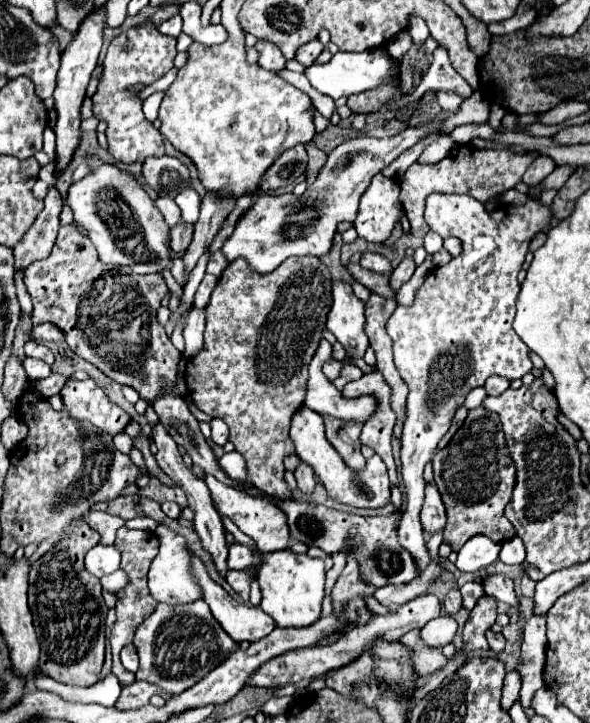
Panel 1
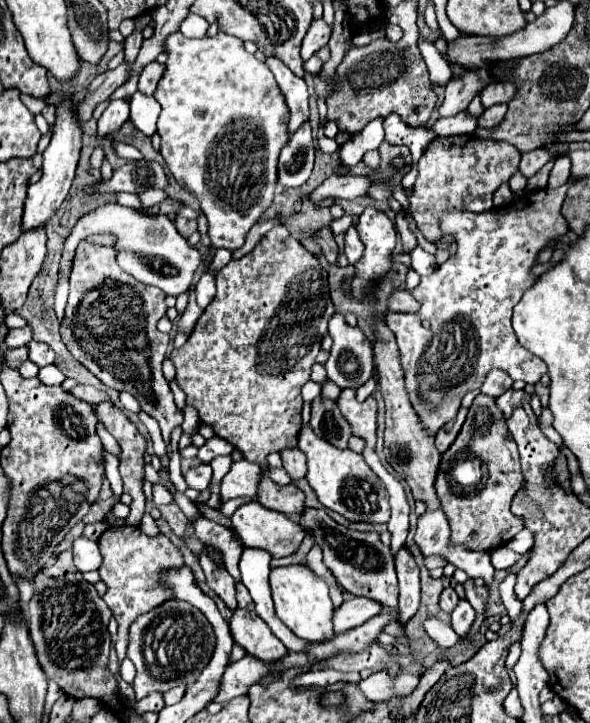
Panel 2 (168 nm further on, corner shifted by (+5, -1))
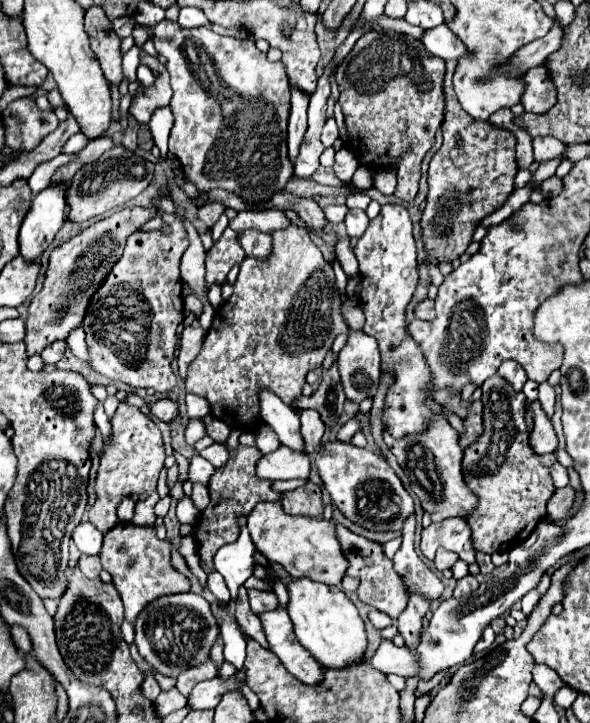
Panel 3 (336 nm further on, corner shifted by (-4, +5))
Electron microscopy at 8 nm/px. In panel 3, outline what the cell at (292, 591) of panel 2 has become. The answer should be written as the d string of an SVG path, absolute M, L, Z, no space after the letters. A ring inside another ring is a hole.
M292 578L288 584L288 614L294 624L294 632L304 648L328 668L344 668L358 658L362 658L366 650L366 632L362 618L358 616L356 606L346 598L346 594L338 586L328 586L322 582L314 582L310 578Z

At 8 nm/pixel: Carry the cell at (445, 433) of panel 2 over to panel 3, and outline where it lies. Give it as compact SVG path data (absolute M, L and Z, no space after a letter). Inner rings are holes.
M480 400L470 404L468 416L462 422L464 422L464 434L460 436L458 444L462 448L466 448L466 444L472 444L472 440L476 440L482 430L482 402Z

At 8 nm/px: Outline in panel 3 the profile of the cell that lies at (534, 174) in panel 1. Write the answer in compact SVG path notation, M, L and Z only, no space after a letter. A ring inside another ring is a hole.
M544 136L544 138L532 138L534 144L534 160L538 164L554 160L554 158L562 158L562 154L566 152L566 144L562 144L560 140L552 138L552 136Z

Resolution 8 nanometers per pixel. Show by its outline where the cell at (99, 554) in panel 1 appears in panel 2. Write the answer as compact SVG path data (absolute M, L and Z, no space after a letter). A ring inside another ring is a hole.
M79 536L73 542L73 558L75 558L75 566L79 572L89 572L89 570L97 570L101 564L101 554L99 554L99 546L97 542Z

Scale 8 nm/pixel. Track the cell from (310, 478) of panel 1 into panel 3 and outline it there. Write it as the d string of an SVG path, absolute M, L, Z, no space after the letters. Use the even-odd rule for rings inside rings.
M260 392L260 414L262 420L278 434L280 442L296 452L306 452L304 438L300 434L300 416L286 406L276 394Z

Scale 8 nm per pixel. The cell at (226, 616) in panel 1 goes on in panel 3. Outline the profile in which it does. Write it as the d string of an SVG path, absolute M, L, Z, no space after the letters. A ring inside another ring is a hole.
M284 608L260 614L260 622L270 650L280 658L284 668L304 684L318 684L322 680L320 664L296 640L292 622Z

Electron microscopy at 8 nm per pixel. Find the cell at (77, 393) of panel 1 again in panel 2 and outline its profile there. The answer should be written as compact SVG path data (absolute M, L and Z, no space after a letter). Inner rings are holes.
M101 402L97 406L93 406L95 412L97 412L97 418L103 420L105 428L115 436L115 440L119 442L119 448L121 448L121 454L119 454L119 472L121 472L121 478L125 482L125 492L131 494L133 502L131 502L131 512L129 516L125 518L125 524L133 524L133 526L139 526L141 524L141 518L145 514L145 494L143 494L143 480L145 480L145 452L147 452L147 440L145 436L137 430L137 426L125 416L123 410L119 410L115 404L111 402Z

